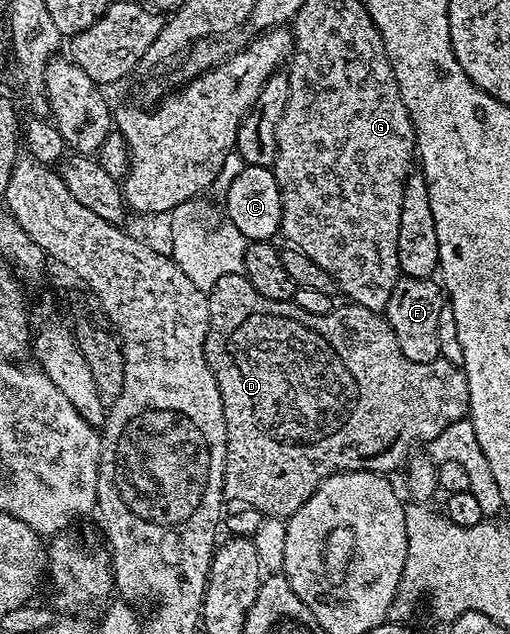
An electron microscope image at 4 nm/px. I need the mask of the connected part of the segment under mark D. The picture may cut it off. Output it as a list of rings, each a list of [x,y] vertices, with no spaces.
[[[245,274],[222,277],[208,292],[208,298],[210,320],[206,334],[206,360],[214,370],[226,422],[226,481],[222,484],[222,494],[229,502],[231,499],[234,505],[256,509],[263,517],[287,520],[298,512],[300,505],[304,505],[304,501],[308,501],[308,497],[312,497],[312,493],[316,493],[316,489],[328,477],[349,471],[371,471],[389,476],[390,471],[396,470],[398,466],[401,468],[411,458],[410,450],[417,443],[429,445],[436,437],[440,437],[440,433],[444,433],[444,429],[448,429],[448,425],[470,414],[468,381],[461,366],[441,357],[433,359],[431,363],[408,361],[408,357],[400,353],[400,341],[396,341],[396,333],[392,333],[392,325],[385,314],[357,305],[338,305],[323,315],[304,313],[304,309],[297,307],[293,301],[272,301],[272,297],[256,293]]]

